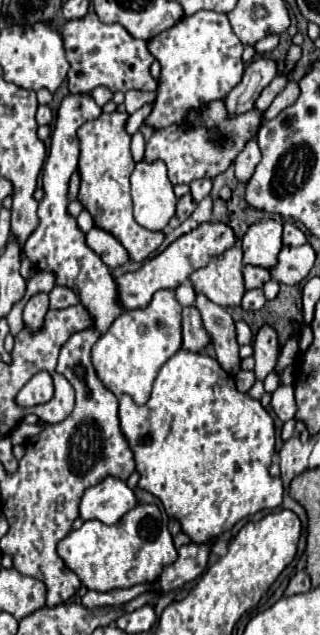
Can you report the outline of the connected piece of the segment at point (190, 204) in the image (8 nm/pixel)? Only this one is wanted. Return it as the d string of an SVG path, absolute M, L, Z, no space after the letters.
M185 194L183 198L179 198L179 204L177 204L177 212L175 212L175 216L171 218L171 226L173 228L177 228L181 222L185 222L189 216L191 216L191 212L195 210L195 206L197 206L197 202L193 200L193 196L191 194Z

